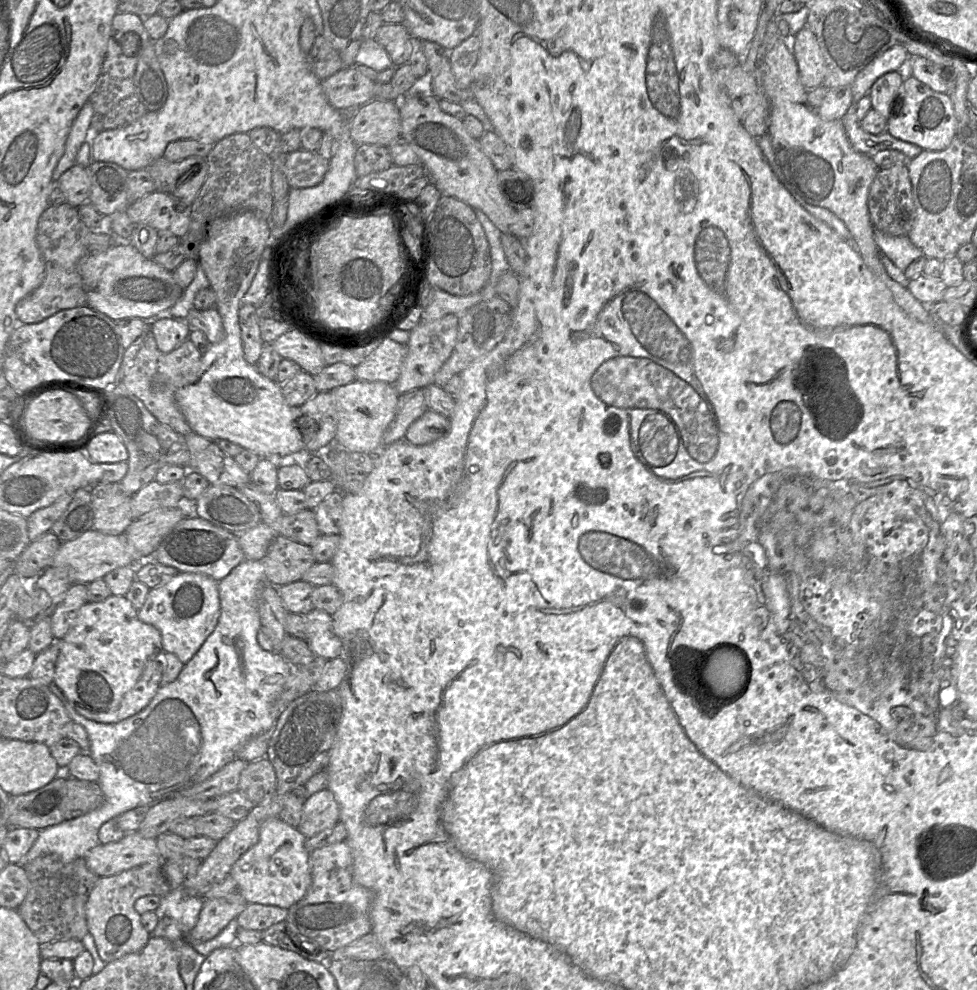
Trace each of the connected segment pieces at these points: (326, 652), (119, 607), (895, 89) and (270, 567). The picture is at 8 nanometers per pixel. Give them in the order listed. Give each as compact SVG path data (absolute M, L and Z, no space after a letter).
M313 609L304 618L305 641L316 657L331 660L343 656L343 643L334 632L333 618L329 613Z
M111 594L101 602L87 602L71 619L70 628L58 642L54 683L62 690L77 713L95 722L120 722L143 710L154 698L166 668L160 631L138 618L138 610L126 598Z
M898 71L888 72L878 78L870 89L872 108L886 120L892 118L892 102L898 96L904 79Z
M283 535L276 536L262 561L267 582L276 587L302 580L306 571L316 562L310 546L296 542Z

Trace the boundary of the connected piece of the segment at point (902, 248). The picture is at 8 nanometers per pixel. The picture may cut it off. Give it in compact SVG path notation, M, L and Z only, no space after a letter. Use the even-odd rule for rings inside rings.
M874 229L874 239L881 254L886 255L903 272L923 256L923 252L907 236L890 236Z

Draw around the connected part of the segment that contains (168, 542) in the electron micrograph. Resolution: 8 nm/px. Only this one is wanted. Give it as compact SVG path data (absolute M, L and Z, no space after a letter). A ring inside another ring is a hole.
M191 516L182 519L175 525L153 553L152 560L166 566L174 567L179 572L201 573L219 582L245 560L245 555L234 533L219 528L198 516Z

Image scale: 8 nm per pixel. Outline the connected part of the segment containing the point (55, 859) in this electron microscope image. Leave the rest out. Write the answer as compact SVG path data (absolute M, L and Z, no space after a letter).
M57 854L41 855L23 866L29 880L28 893L17 912L40 945L75 939L82 941L89 932L86 903L99 876L86 865L84 858L63 862Z

